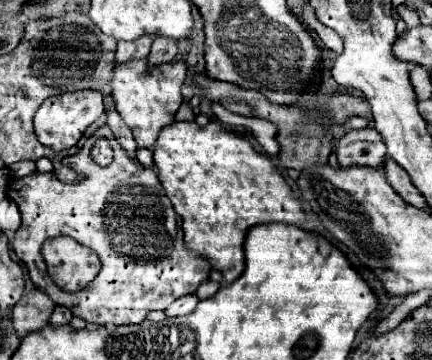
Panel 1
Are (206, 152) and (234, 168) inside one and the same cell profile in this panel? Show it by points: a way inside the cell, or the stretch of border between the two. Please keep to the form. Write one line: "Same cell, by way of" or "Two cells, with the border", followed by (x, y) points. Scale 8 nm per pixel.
Same cell, by way of (219, 160)

